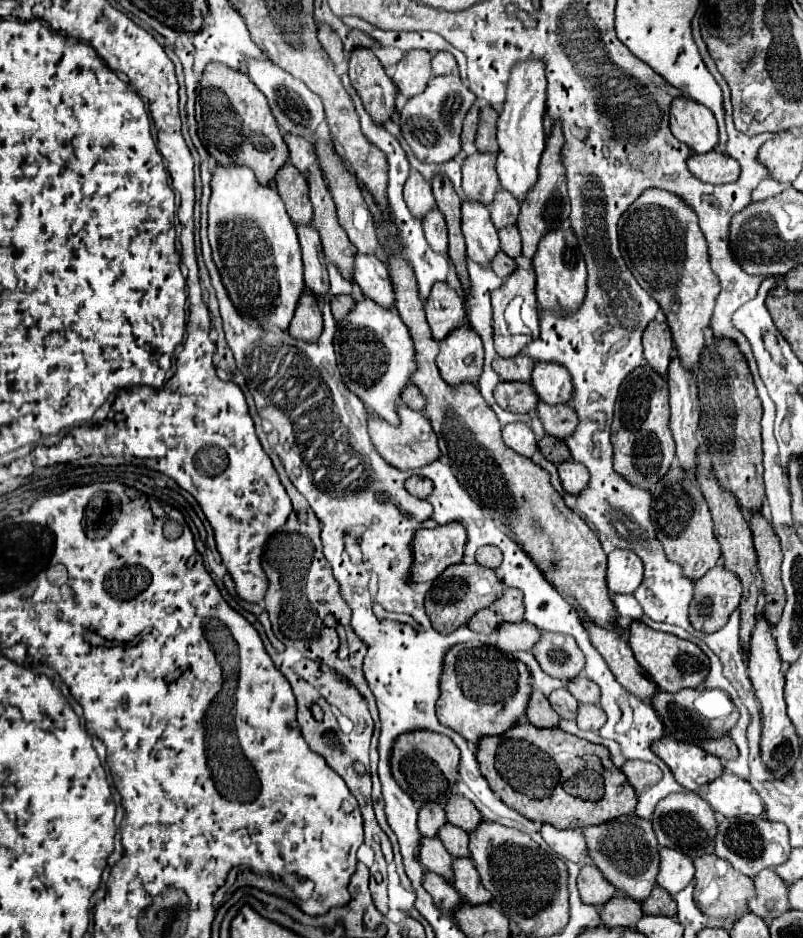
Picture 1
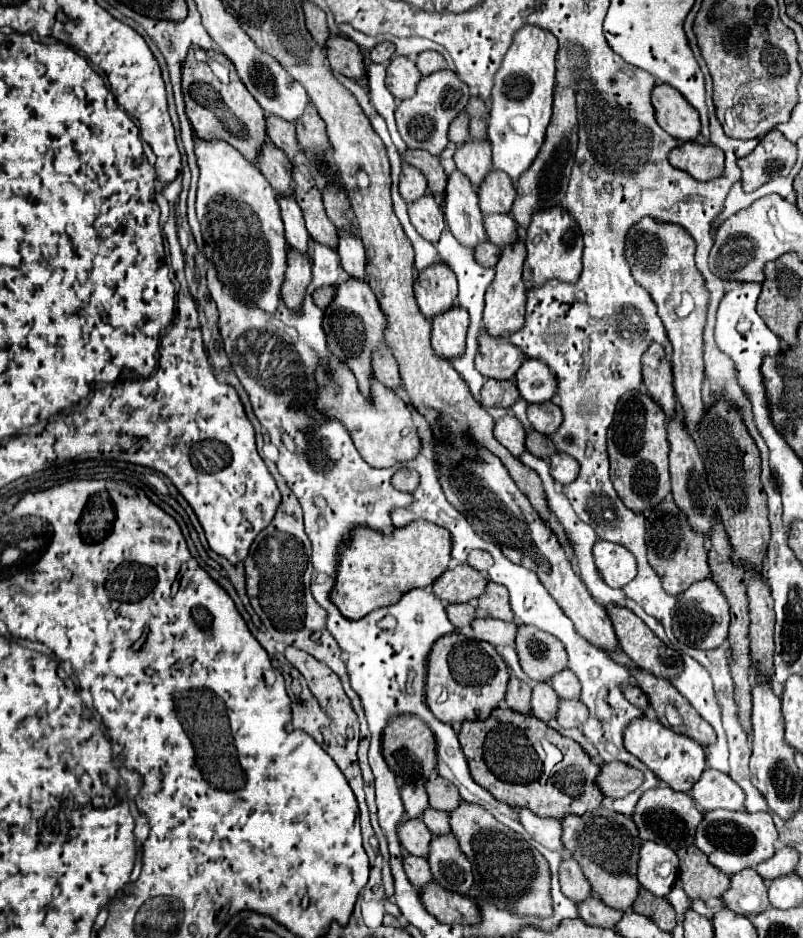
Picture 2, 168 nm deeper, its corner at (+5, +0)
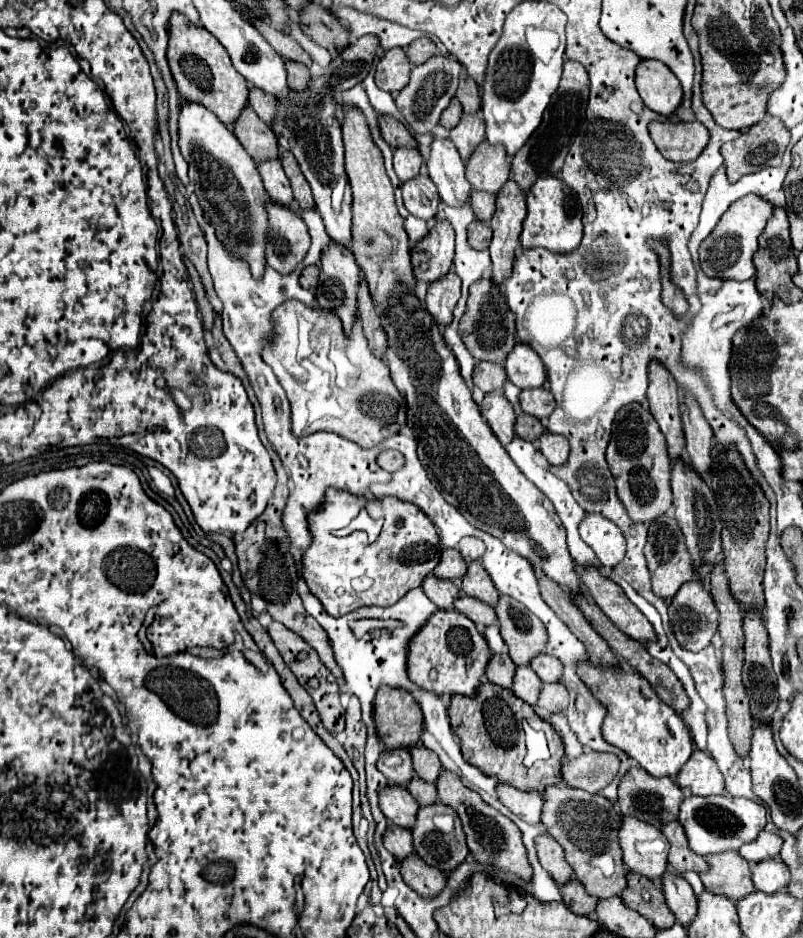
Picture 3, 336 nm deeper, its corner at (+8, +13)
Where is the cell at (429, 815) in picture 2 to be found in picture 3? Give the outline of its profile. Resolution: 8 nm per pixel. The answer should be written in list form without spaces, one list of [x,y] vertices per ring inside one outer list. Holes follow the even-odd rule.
[[[415,777],[415,781],[411,781],[407,789],[421,807],[423,805],[433,805],[437,801],[437,787],[433,783],[425,783],[425,781]]]

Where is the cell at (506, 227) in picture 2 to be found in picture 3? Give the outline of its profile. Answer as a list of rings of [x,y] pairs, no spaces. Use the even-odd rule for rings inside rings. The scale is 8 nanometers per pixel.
[[[471,191],[471,205],[473,205],[475,217],[483,223],[489,223],[495,213],[495,195],[485,191]]]

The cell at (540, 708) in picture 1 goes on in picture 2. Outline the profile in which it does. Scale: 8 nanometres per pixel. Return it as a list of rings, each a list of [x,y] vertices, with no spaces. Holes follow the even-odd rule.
[[[512,676],[508,680],[508,688],[506,688],[506,706],[520,712],[520,714],[528,714],[530,712],[530,686],[522,680],[518,680],[516,676]]]

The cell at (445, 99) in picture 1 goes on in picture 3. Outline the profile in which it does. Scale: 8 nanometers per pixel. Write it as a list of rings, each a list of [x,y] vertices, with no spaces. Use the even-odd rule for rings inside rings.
[[[435,55],[429,61],[413,67],[411,71],[411,81],[407,87],[403,87],[395,99],[405,123],[419,135],[431,133],[433,127],[439,123],[439,117],[443,109],[449,105],[449,101],[455,97],[457,85],[459,85],[459,75],[461,75],[461,65],[453,57],[443,57]]]

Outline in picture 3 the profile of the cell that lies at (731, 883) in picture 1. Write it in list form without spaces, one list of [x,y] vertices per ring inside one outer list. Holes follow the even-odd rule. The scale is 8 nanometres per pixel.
[[[671,821],[667,825],[663,825],[663,835],[669,839],[671,849],[669,849],[669,865],[677,871],[677,873],[685,873],[685,871],[697,871],[703,873],[707,871],[707,861],[705,857],[697,855],[691,851],[691,847],[687,845],[687,835],[685,829],[679,825],[679,821]]]

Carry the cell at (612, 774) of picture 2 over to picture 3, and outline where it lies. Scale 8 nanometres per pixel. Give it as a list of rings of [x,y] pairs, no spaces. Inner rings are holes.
[[[585,751],[581,757],[571,759],[563,765],[563,779],[569,787],[599,793],[615,779],[619,765],[621,761],[613,753]]]

